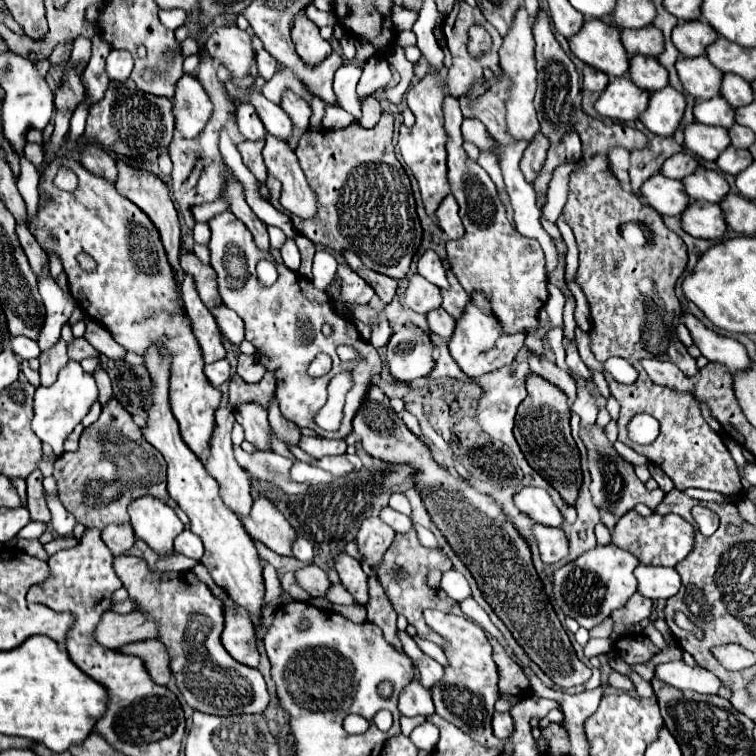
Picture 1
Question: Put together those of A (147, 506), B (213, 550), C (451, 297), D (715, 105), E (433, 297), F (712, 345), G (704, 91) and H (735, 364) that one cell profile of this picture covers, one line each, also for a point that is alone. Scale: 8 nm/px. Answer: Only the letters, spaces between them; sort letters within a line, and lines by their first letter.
A
B
C
D
E
F H
G

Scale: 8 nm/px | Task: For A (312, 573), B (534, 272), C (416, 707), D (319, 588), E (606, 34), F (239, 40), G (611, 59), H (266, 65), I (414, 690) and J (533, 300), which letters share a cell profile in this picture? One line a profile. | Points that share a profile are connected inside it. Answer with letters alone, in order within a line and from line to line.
A D
B J
C I
E G
F
H

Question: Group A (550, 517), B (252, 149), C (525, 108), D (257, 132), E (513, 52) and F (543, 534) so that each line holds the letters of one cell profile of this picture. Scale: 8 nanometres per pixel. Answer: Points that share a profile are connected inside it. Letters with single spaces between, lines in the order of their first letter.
A
B
C E
D
F

